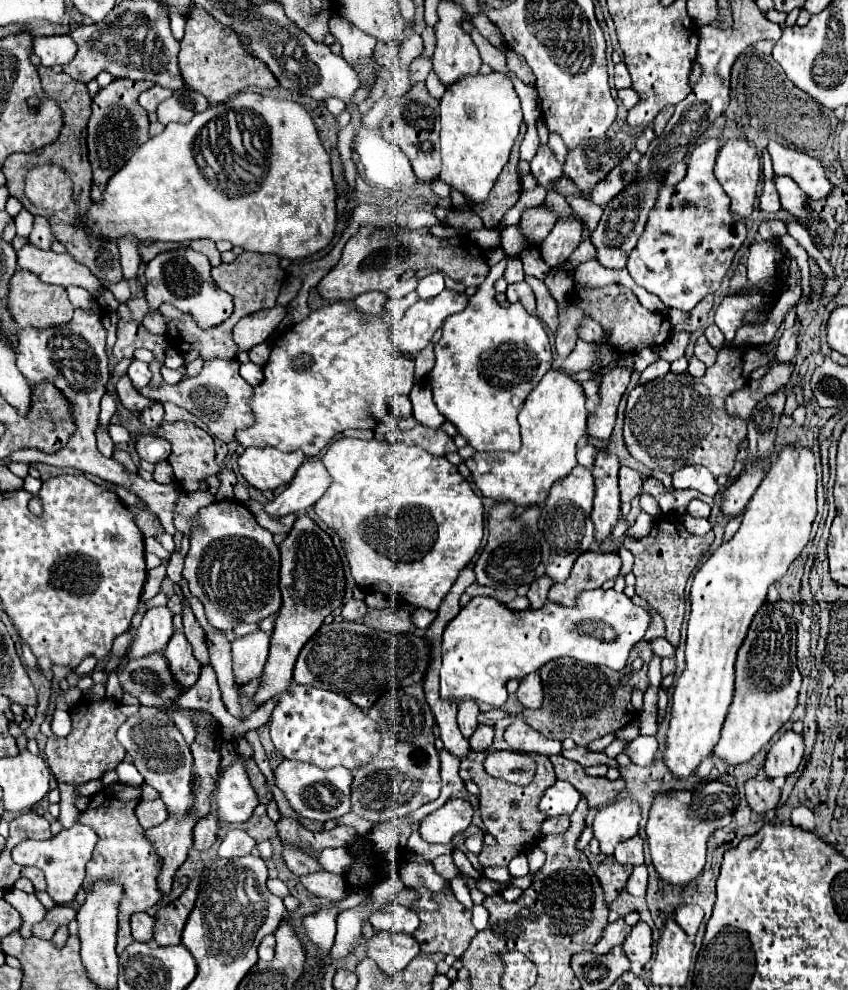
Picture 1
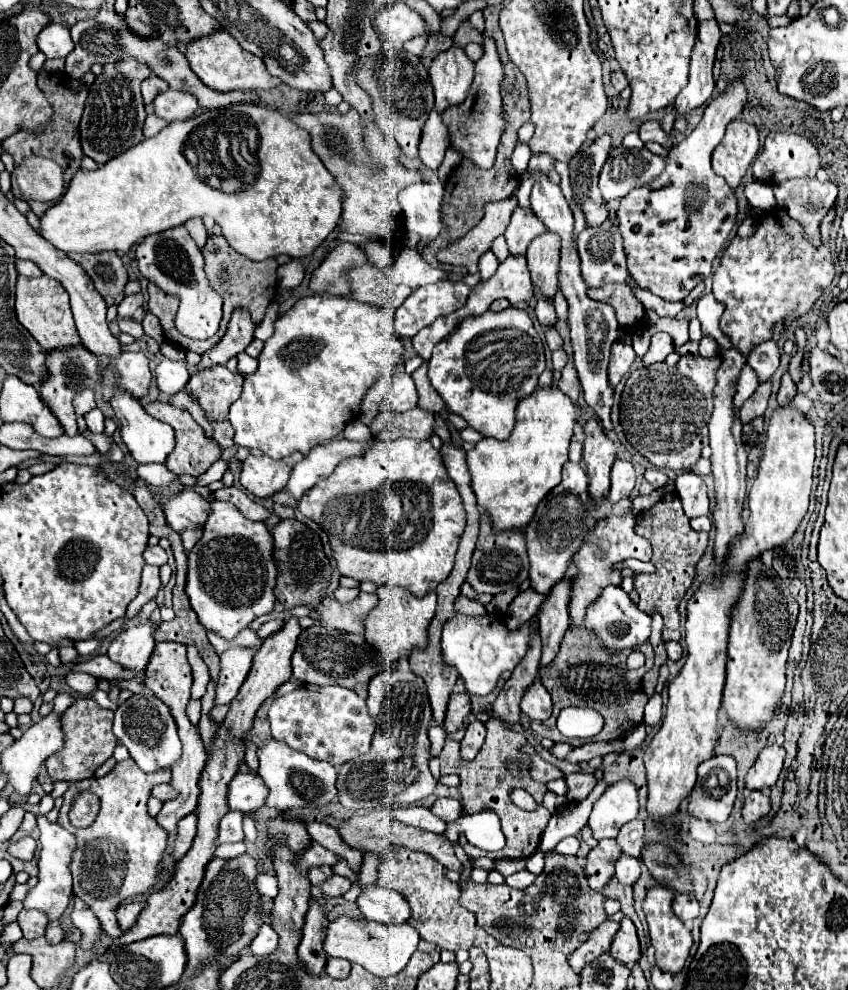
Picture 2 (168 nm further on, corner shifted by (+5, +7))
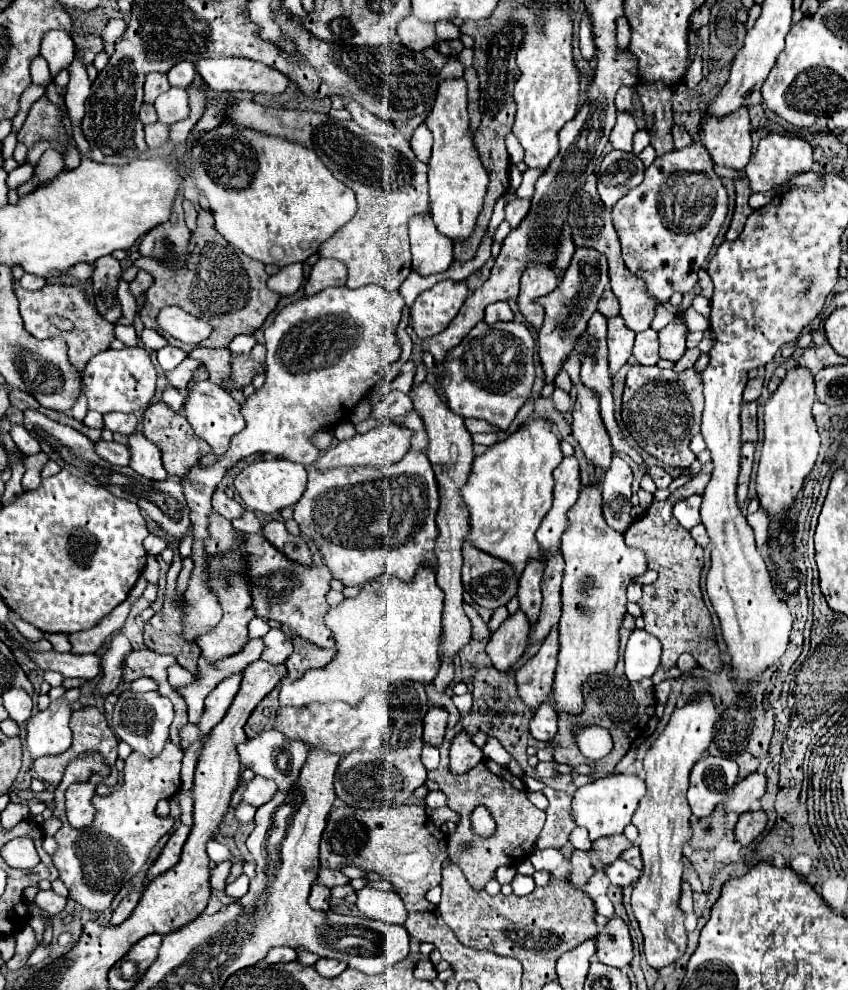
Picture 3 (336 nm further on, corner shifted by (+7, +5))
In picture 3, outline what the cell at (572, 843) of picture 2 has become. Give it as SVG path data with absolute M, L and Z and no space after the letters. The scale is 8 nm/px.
M546 847L546 849L534 849L530 855L530 861L536 871L554 871L566 857L562 855L560 849L556 847Z

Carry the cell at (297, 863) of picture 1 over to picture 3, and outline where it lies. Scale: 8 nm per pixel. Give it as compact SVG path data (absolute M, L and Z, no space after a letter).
M320 869L318 871L318 883L324 887L336 887L336 885L346 885L350 879L344 877L336 869Z

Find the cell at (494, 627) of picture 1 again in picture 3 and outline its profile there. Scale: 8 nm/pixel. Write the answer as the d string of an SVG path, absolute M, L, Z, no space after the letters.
M634 629L626 645L624 664L628 681L652 677L660 665L660 641L644 629Z

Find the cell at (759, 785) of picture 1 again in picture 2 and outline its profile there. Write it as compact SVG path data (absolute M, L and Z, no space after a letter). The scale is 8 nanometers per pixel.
M752 791L742 809L744 823L756 823L758 819L766 817L768 813L770 813L770 799L760 791Z

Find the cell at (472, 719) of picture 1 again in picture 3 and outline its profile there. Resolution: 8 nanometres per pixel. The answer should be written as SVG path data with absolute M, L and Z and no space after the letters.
M430 707L430 711L424 717L424 741L440 747L444 741L446 725L448 725L448 711L442 707Z

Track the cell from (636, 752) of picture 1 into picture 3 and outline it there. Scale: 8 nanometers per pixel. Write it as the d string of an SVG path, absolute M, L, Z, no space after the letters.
M542 761L542 763L536 765L536 773L538 773L540 779L542 779L542 777L554 777L554 775L558 773L556 767L558 767L556 761Z

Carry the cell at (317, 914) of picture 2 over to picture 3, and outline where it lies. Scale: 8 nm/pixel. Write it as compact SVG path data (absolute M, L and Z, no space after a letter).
M314 883L312 891L310 891L310 897L308 897L310 907L318 909L318 911L328 911L328 899L330 899L330 889Z

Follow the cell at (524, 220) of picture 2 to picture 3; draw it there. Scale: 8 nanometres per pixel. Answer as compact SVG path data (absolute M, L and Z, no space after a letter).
M518 197L514 201L508 201L508 205L506 205L506 221L510 223L512 229L516 229L524 221L528 211L530 211L530 201L528 199Z

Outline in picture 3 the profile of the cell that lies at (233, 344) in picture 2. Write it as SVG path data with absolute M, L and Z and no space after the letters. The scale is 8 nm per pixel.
M186 357L176 369L172 369L172 371L166 373L166 379L168 379L168 383L170 383L172 387L176 387L176 389L180 389L180 391L184 393L184 389L186 389L188 383L192 381L196 369L202 367L202 365L204 365L202 361L196 361L196 359Z

